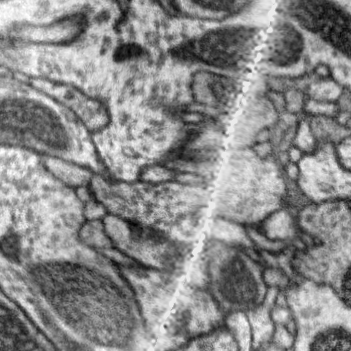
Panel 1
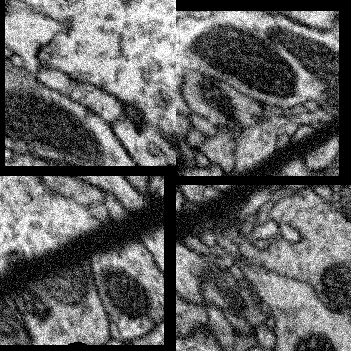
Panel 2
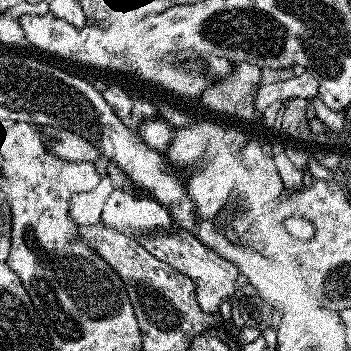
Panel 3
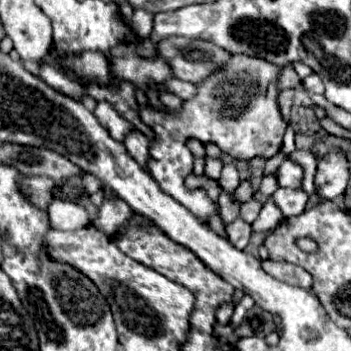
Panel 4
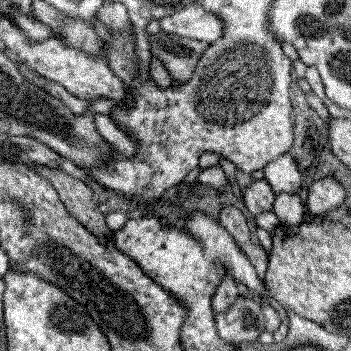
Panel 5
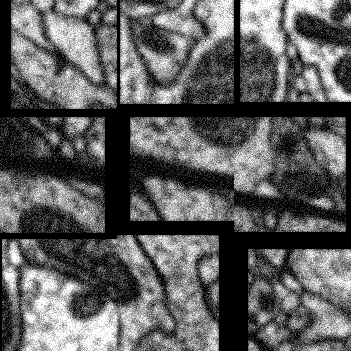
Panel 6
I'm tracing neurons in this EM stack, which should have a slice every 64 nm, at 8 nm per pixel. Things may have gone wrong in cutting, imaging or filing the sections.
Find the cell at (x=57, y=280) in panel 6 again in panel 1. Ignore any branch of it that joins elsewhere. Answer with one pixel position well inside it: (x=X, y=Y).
(x=28, y=223)

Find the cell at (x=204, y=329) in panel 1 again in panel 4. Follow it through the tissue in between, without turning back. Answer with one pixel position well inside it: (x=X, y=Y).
(x=147, y=304)

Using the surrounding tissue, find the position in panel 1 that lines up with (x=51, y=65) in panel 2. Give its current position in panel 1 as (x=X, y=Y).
(x=38, y=70)

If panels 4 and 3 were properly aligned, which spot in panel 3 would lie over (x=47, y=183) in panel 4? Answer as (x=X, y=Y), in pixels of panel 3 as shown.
(x=66, y=167)

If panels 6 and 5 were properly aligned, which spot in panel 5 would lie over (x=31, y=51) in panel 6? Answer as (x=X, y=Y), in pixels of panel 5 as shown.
(x=28, y=37)

